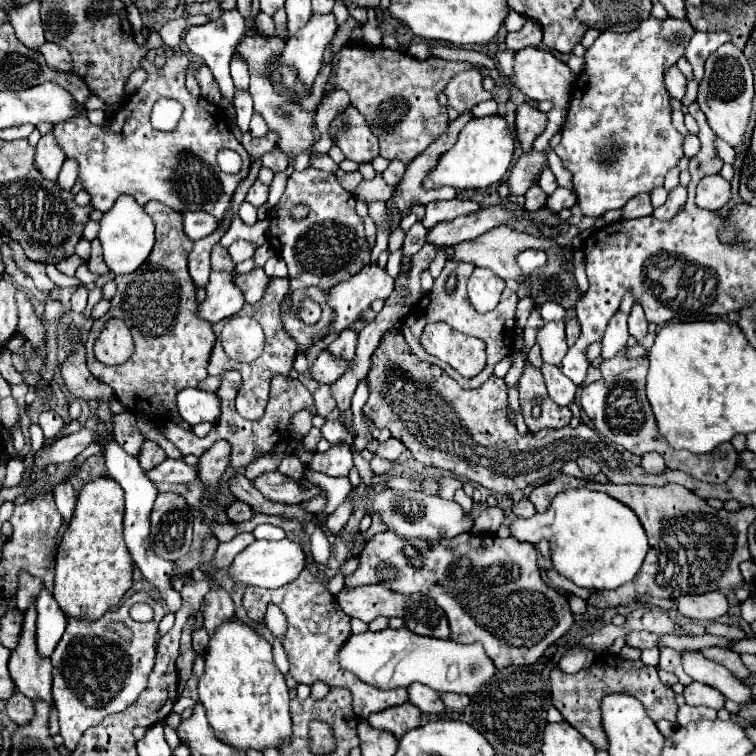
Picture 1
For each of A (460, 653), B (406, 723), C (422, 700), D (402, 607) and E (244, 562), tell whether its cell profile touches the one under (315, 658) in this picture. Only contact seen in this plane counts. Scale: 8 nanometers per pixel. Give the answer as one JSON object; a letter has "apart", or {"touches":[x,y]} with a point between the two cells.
{"A":{"touches":[358,676]},"B":{"touches":[385,708]},"C":{"touches":[407,694]},"D":{"touches":[340,609]},"E":{"touches":[279,586]}}

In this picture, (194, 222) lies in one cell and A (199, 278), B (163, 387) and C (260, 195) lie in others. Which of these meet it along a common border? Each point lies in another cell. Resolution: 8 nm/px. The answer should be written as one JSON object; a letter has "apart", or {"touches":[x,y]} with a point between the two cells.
{"A":{"touches":[209,234]},"B":{"touches":[184,230]},"C":"apart"}

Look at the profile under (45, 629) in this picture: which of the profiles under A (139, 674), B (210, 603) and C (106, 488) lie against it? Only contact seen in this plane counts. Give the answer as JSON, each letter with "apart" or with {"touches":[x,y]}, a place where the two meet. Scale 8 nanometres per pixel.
{"A":{"touches":[60,639]},"B":"apart","C":{"touches":[59,606]}}

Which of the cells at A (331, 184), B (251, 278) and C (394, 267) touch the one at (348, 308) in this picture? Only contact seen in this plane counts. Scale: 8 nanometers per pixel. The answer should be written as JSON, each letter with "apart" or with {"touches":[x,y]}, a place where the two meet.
{"A":{"touches":[349,278]},"B":"apart","C":{"touches":[388,274]}}

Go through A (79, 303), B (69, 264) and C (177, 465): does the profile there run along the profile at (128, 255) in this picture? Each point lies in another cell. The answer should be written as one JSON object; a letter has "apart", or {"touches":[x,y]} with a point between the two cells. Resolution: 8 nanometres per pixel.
{"A":"apart","B":"apart","C":"apart"}

